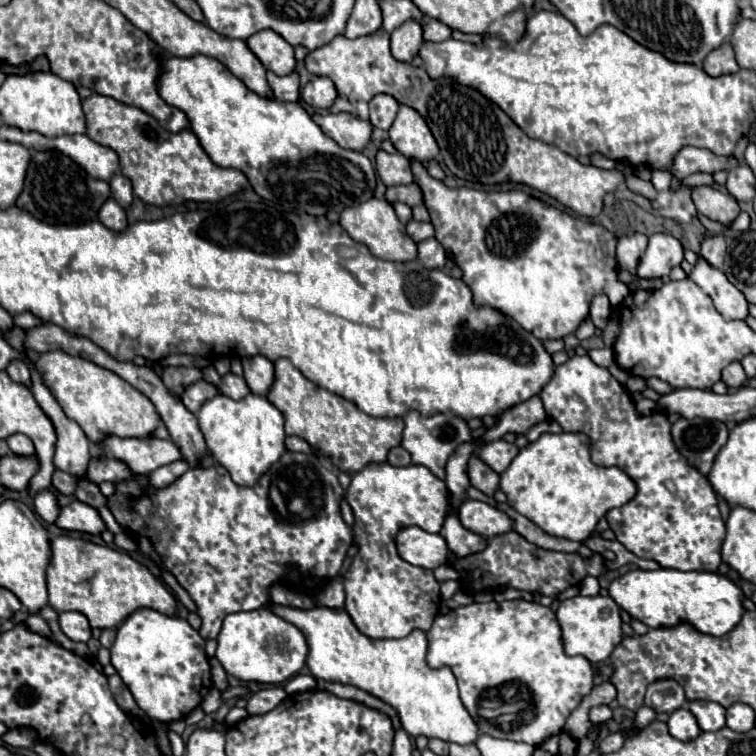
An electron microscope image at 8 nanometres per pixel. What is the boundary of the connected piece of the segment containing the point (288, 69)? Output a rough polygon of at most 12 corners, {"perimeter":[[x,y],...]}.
{"perimeter":[[263,30],[245,42],[267,70],[291,74],[293,48]]}

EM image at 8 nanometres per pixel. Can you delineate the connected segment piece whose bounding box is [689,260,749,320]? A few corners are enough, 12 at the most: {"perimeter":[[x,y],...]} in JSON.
{"perimeter":[[697,260],[689,278],[723,318],[745,320],[749,304],[721,270]]}

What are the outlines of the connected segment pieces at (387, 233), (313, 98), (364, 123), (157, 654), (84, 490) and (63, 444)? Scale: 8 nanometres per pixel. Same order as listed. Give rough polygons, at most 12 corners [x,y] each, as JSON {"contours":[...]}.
{"contours":[[[371,198],[341,212],[341,226],[371,254],[417,260],[387,200]],[[327,76],[305,84],[301,98],[325,110],[337,98]],[[349,112],[315,114],[341,148],[361,152],[373,126]],[[135,610],[111,664],[137,706],[185,718],[213,688],[187,620]],[[79,482],[75,496],[93,508],[105,506],[97,484]],[[29,362],[31,392],[51,418],[55,466],[83,476],[89,440],[65,416],[43,374]]]}

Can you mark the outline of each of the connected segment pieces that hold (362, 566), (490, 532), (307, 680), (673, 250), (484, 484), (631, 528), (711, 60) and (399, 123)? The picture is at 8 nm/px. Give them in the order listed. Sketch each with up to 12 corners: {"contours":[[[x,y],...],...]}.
{"contours":[[[367,464],[347,488],[359,552],[345,610],[373,640],[429,632],[433,570],[393,562],[403,526],[439,532],[447,484]],[[465,500],[461,524],[481,536],[511,532],[513,520],[499,508]],[[303,674],[285,684],[287,694],[313,690],[313,676]],[[653,234],[637,266],[641,280],[667,278],[683,262],[671,234]],[[477,454],[467,462],[471,486],[485,496],[499,488],[495,474]],[[589,356],[539,398],[637,494],[607,512],[663,568],[715,572],[725,522],[663,412]],[[729,40],[707,54],[703,70],[709,76],[739,70]],[[401,106],[389,130],[407,158],[429,162],[439,146],[425,120]]]}

